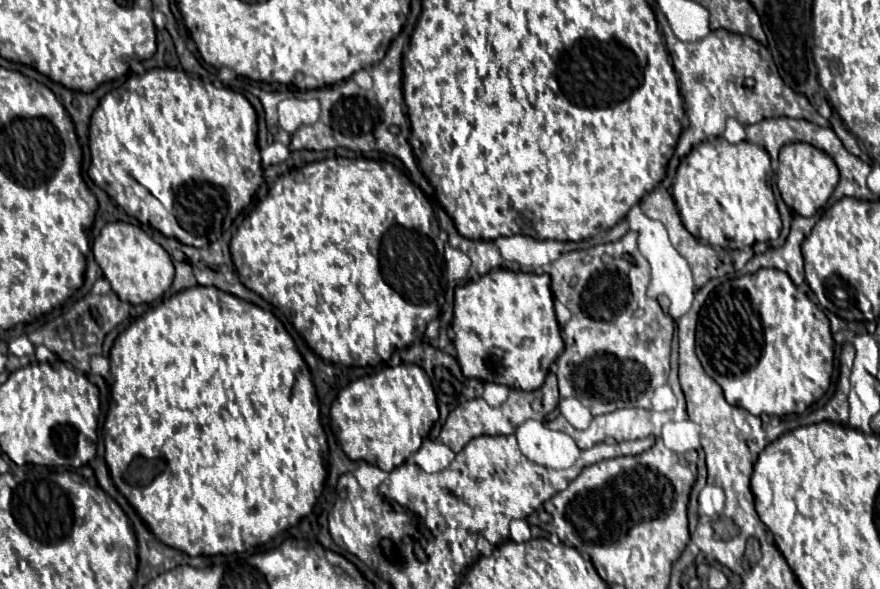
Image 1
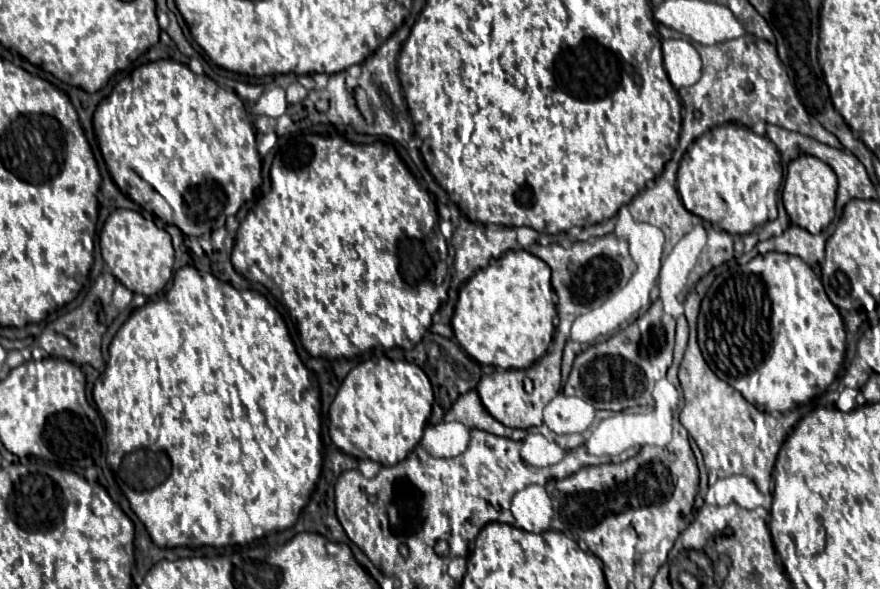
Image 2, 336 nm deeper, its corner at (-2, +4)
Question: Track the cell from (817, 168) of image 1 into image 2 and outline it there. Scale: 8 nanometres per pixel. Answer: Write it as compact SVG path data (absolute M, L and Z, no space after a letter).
M804 154L790 162L788 174L784 180L782 202L790 216L790 222L808 230L810 234L820 234L834 218L834 200L836 200L838 178L828 164L818 160L816 156Z

